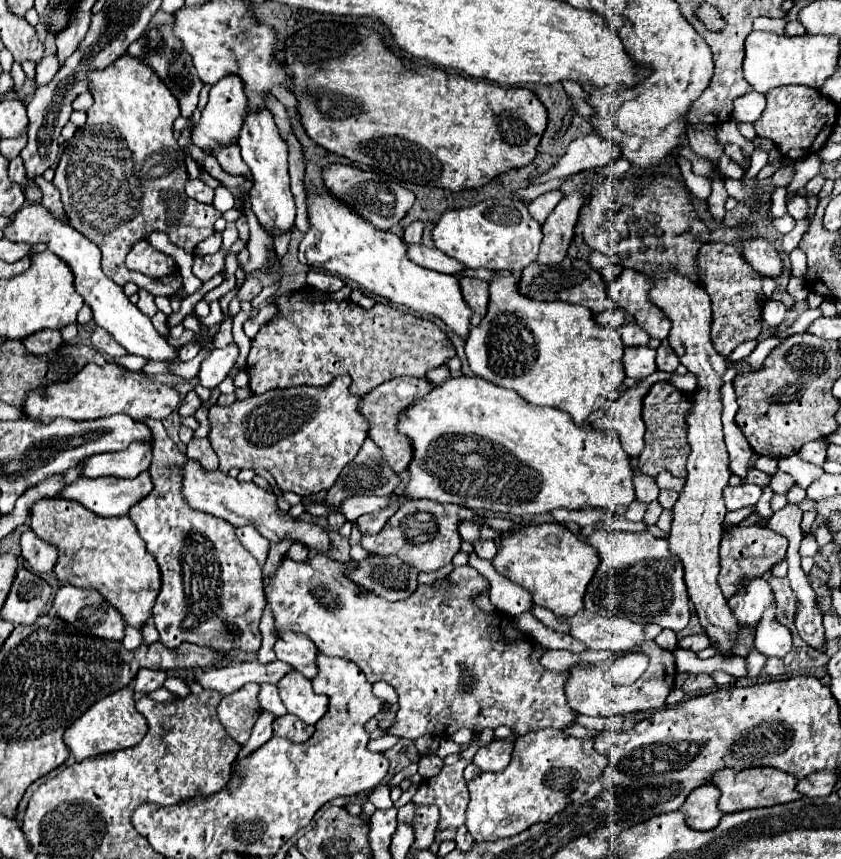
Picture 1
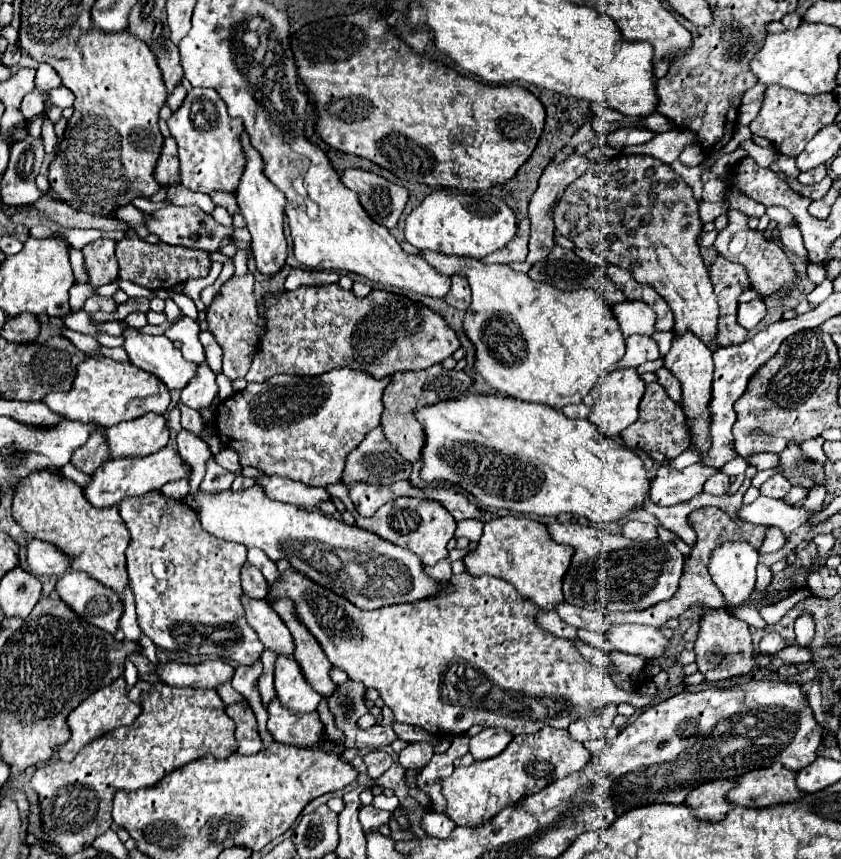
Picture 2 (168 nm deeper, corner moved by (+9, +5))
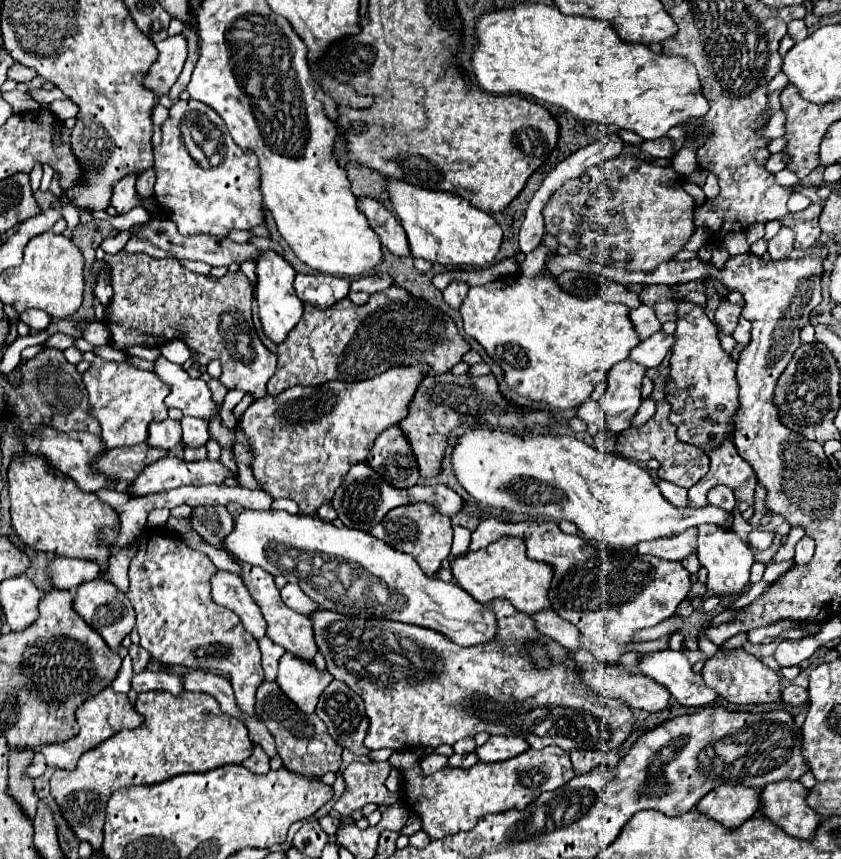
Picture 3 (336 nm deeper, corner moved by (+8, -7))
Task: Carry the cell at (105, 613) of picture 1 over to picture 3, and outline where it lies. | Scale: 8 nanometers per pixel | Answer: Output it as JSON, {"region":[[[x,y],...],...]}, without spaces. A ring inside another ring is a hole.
{"region":[[[101,578],[101,580],[93,580],[93,582],[85,582],[77,588],[77,594],[75,594],[75,610],[83,616],[83,620],[93,628],[97,630],[103,640],[107,642],[109,648],[119,648],[121,640],[133,630],[135,626],[135,610],[129,602],[129,598],[119,592],[109,580]]]}

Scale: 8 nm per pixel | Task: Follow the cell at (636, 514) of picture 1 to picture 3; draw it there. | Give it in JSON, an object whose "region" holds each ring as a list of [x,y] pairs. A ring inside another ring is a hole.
{"region":[[[701,524],[699,526],[699,546],[697,546],[697,558],[701,566],[707,568],[707,590],[715,596],[731,596],[731,594],[743,594],[743,588],[749,584],[749,570],[753,566],[753,552],[735,532],[725,530],[715,524]]]}

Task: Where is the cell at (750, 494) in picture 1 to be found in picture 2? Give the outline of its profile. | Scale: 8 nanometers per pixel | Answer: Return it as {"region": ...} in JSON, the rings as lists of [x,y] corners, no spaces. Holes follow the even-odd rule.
{"region":[[[718,472],[714,474],[712,478],[708,478],[708,482],[704,484],[704,492],[708,494],[714,494],[714,496],[722,496],[722,494],[728,494],[730,492],[730,480],[726,474]]]}

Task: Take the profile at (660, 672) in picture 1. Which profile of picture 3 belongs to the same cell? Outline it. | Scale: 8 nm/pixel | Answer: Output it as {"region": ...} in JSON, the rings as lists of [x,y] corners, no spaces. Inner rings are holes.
{"region":[[[573,750],[571,762],[577,774],[587,774],[593,768],[601,766],[607,760],[607,754],[601,754],[599,750]]]}

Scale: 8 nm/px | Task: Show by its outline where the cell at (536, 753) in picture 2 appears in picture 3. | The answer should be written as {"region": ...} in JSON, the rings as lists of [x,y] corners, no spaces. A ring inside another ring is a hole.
{"region":[[[549,746],[545,750],[525,750],[523,754],[503,760],[503,762],[477,762],[471,768],[445,766],[435,774],[423,774],[421,766],[401,770],[403,784],[399,788],[401,802],[419,814],[421,830],[429,838],[443,838],[451,832],[471,830],[479,818],[485,814],[499,814],[507,810],[523,810],[533,798],[545,790],[555,790],[575,778],[569,752],[559,746]]]}

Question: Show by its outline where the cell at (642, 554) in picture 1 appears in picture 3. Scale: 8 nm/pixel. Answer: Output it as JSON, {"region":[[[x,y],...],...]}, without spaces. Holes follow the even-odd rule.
{"region":[[[495,518],[483,520],[471,534],[468,552],[485,548],[503,536],[521,538],[527,546],[529,560],[539,560],[553,568],[549,588],[551,608],[563,620],[579,628],[581,650],[609,664],[619,662],[619,658],[631,650],[627,644],[635,632],[671,618],[679,602],[691,590],[689,572],[679,562],[641,556],[637,552],[599,550],[577,534],[561,532],[557,522],[547,520],[525,520],[517,524],[499,522]]]}

